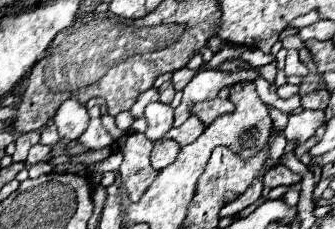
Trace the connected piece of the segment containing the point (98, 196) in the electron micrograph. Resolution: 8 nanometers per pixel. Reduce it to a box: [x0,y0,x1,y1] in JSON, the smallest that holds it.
[92,185,106,213]

